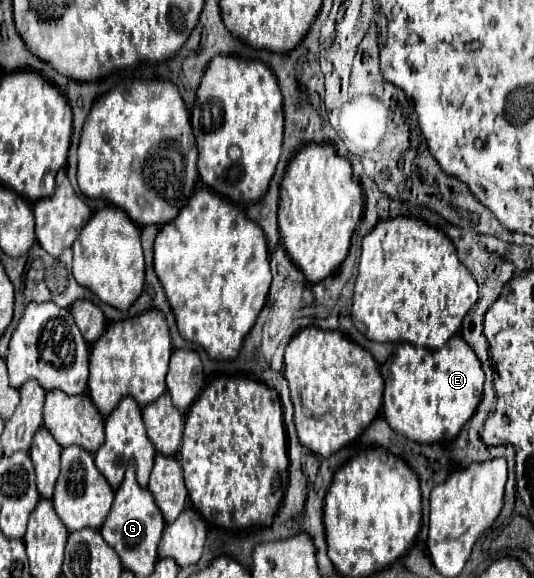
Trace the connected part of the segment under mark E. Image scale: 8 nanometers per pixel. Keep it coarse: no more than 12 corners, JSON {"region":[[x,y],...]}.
{"region":[[463,337],[381,365],[391,429],[453,441],[483,395]]}

